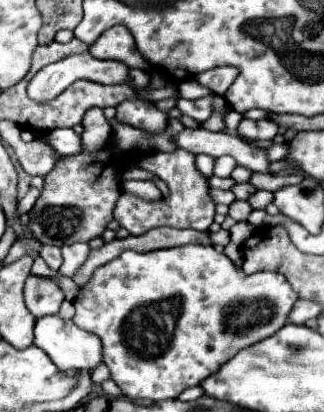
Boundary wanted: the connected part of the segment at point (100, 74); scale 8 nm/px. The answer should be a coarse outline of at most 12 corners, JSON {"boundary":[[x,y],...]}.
{"boundary":[[90,51],[38,71],[30,99],[44,103],[78,79],[128,83],[128,67]]}

